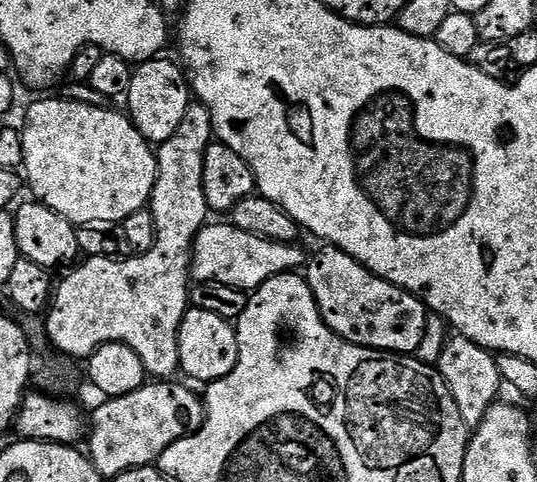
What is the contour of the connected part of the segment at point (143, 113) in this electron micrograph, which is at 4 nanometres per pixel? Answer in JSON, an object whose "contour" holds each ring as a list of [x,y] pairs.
{"contour":[[[150,59],[140,62],[134,68],[131,87],[127,94],[129,120],[137,128],[139,135],[143,135],[143,139],[154,147],[160,147],[164,141],[171,139],[171,135],[175,135],[179,122],[183,115],[187,115],[187,107],[191,104],[189,78],[184,68],[176,60],[161,60]]]}

